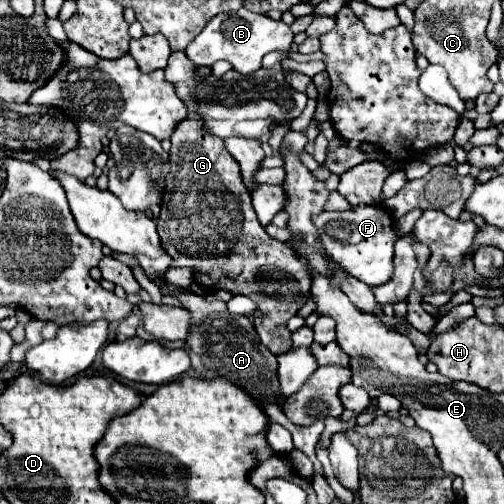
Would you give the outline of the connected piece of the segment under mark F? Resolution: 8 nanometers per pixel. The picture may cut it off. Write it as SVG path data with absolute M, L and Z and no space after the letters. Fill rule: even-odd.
M374 205L354 207L352 211L344 213L322 211L320 215L316 215L314 225L320 231L320 239L326 253L352 277L370 287L386 283L392 277L392 251L398 235L392 229L392 219L388 211Z

